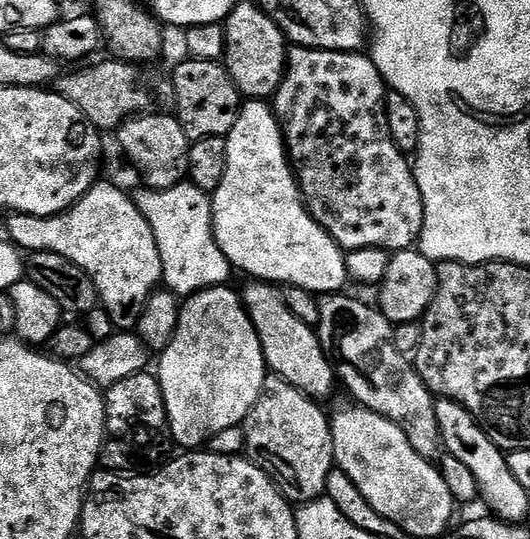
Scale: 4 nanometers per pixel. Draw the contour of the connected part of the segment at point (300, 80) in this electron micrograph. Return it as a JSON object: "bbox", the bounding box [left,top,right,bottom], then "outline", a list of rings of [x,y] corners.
{"bbox":[271,47,423,251],"outline":[[[293,47],[288,50],[285,59],[285,78],[281,80],[277,92],[271,98],[273,114],[277,116],[277,124],[281,127],[281,136],[285,138],[285,151],[289,164],[293,166],[293,176],[297,179],[297,186],[301,188],[301,199],[305,202],[305,207],[311,216],[319,223],[319,227],[323,227],[323,231],[327,231],[327,235],[331,235],[331,239],[335,239],[335,243],[343,251],[350,249],[388,249],[390,251],[407,249],[416,246],[421,235],[423,199],[419,195],[417,180],[413,177],[410,158],[401,152],[387,131],[386,92],[386,83],[379,75],[372,57],[364,52],[344,53],[326,49]]]}

